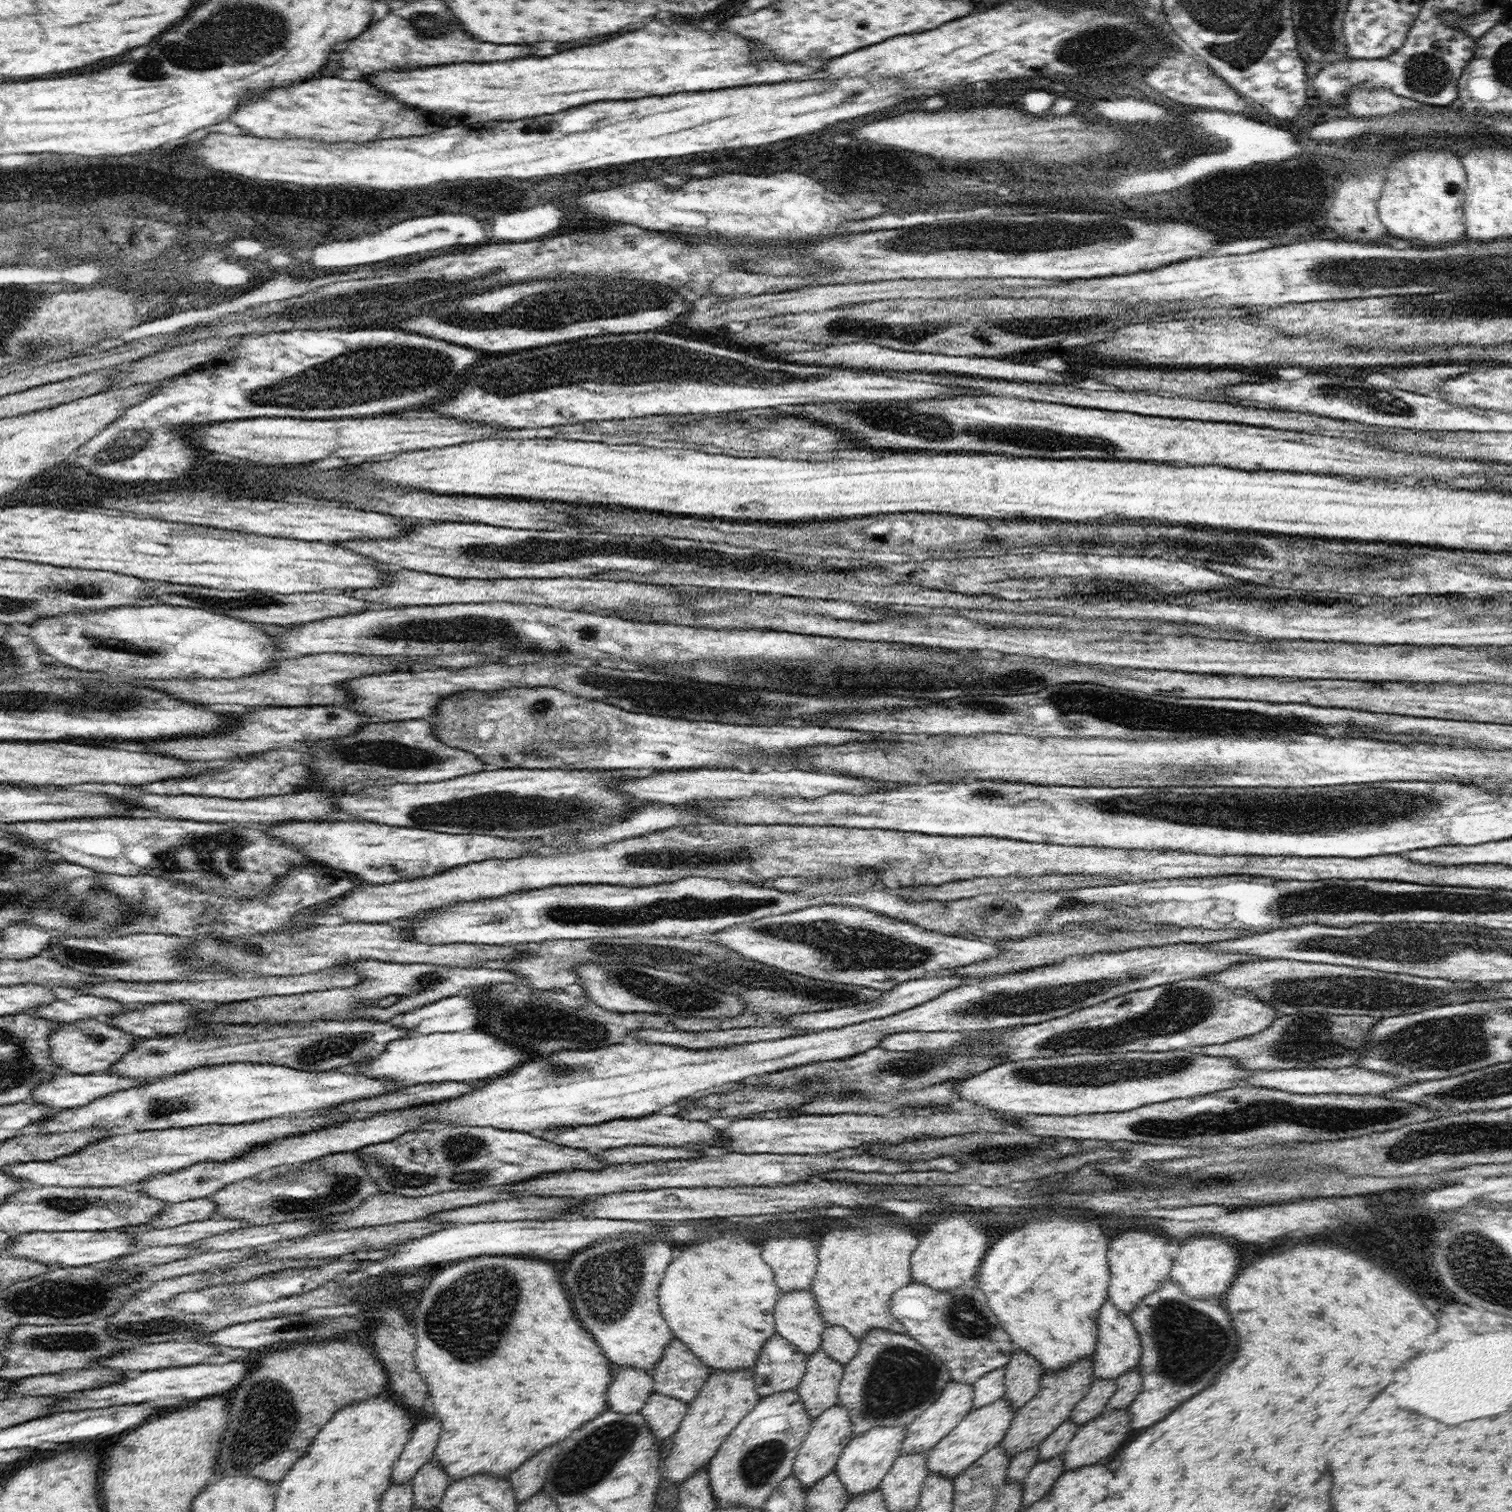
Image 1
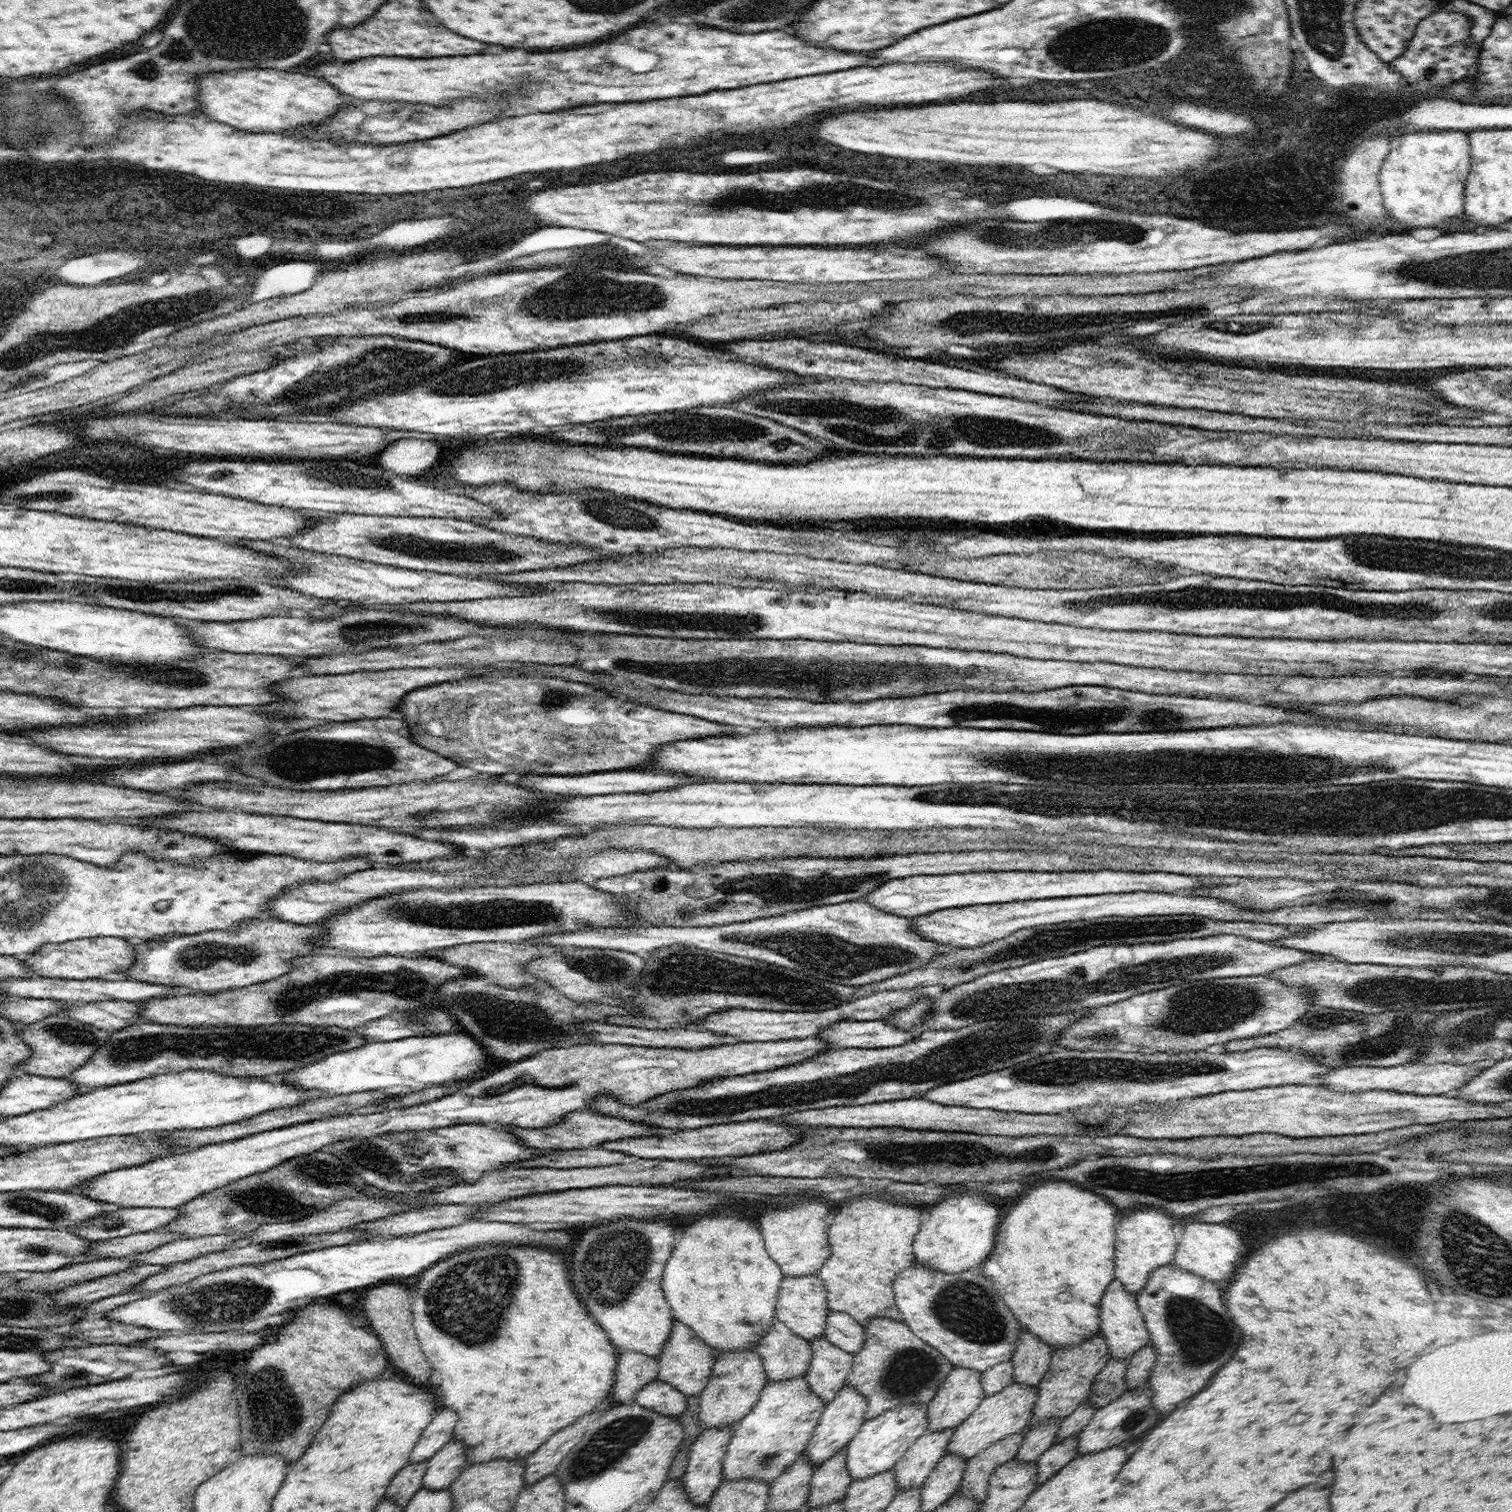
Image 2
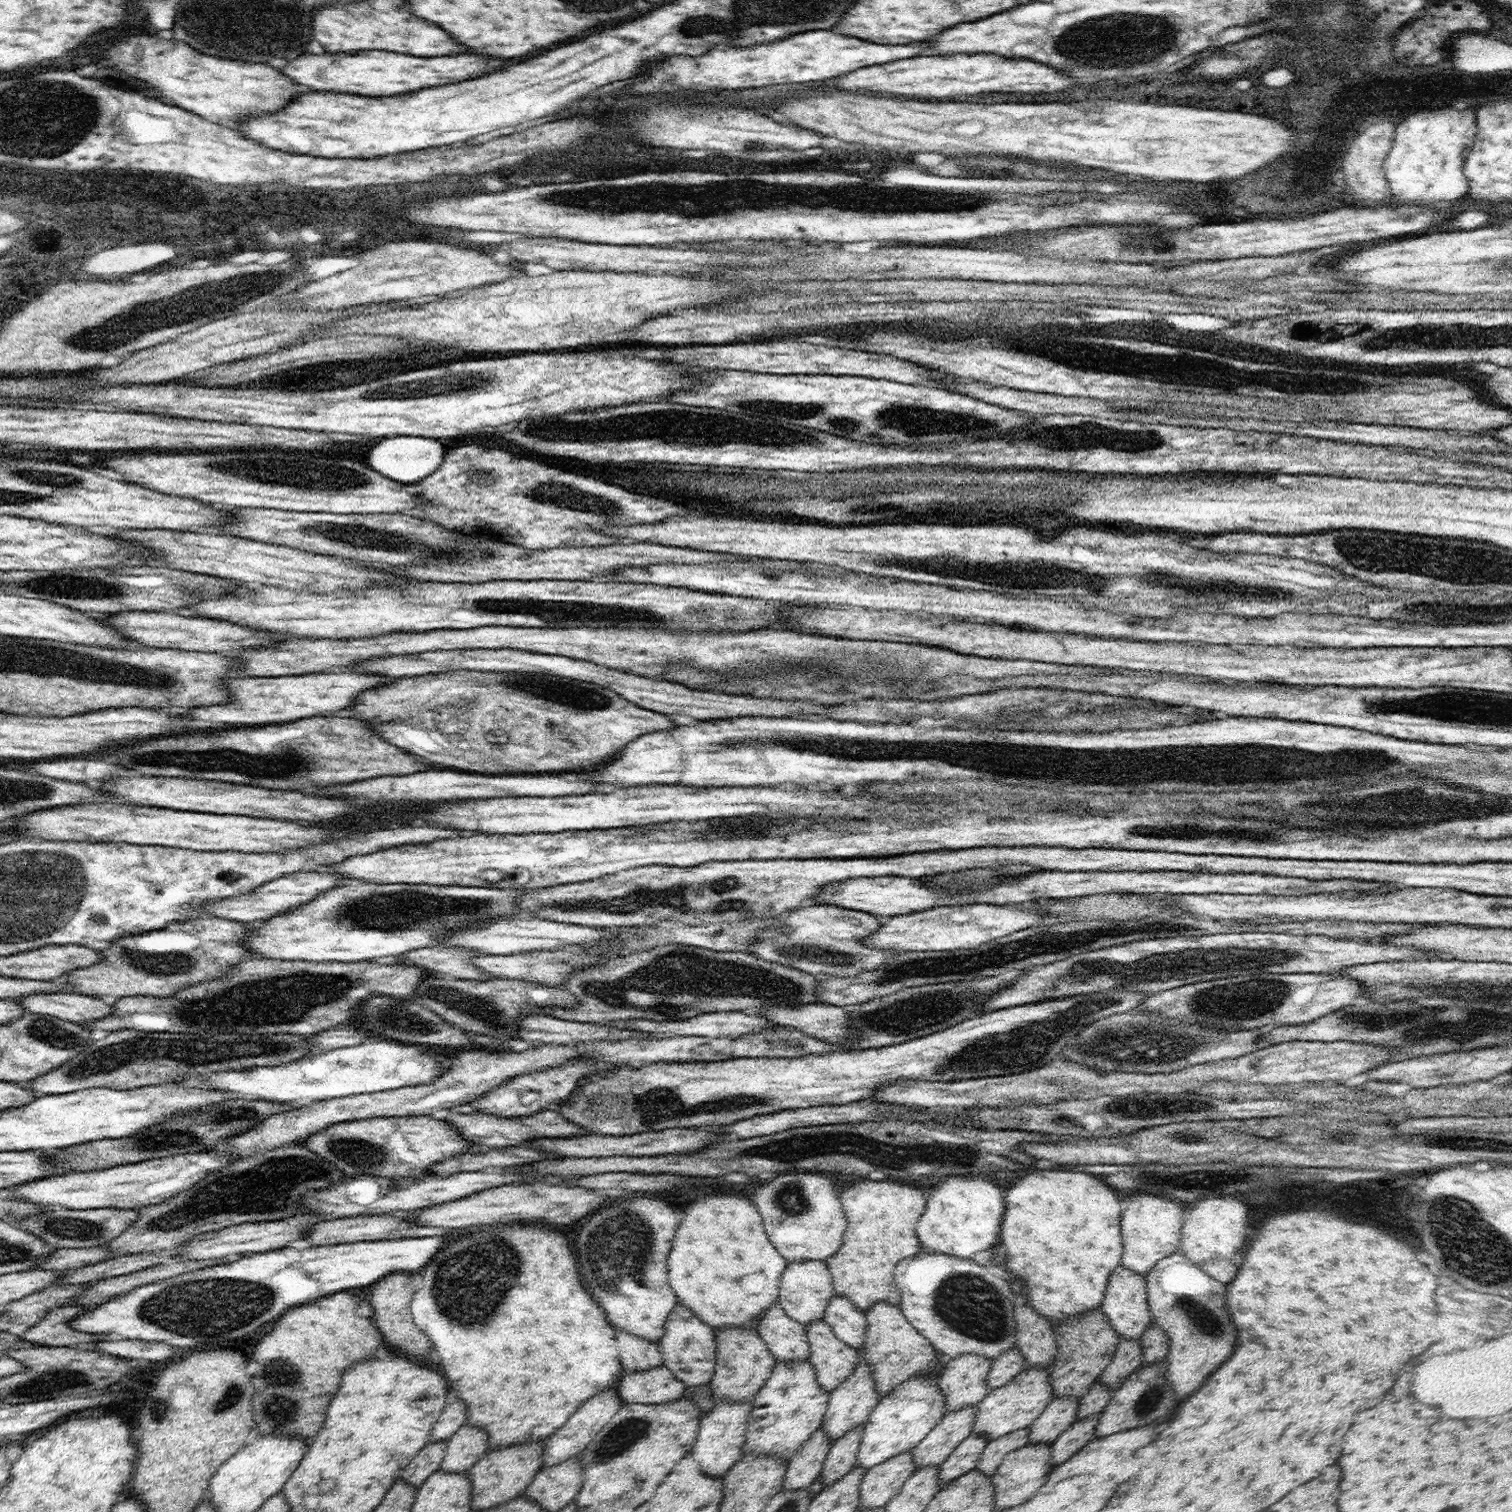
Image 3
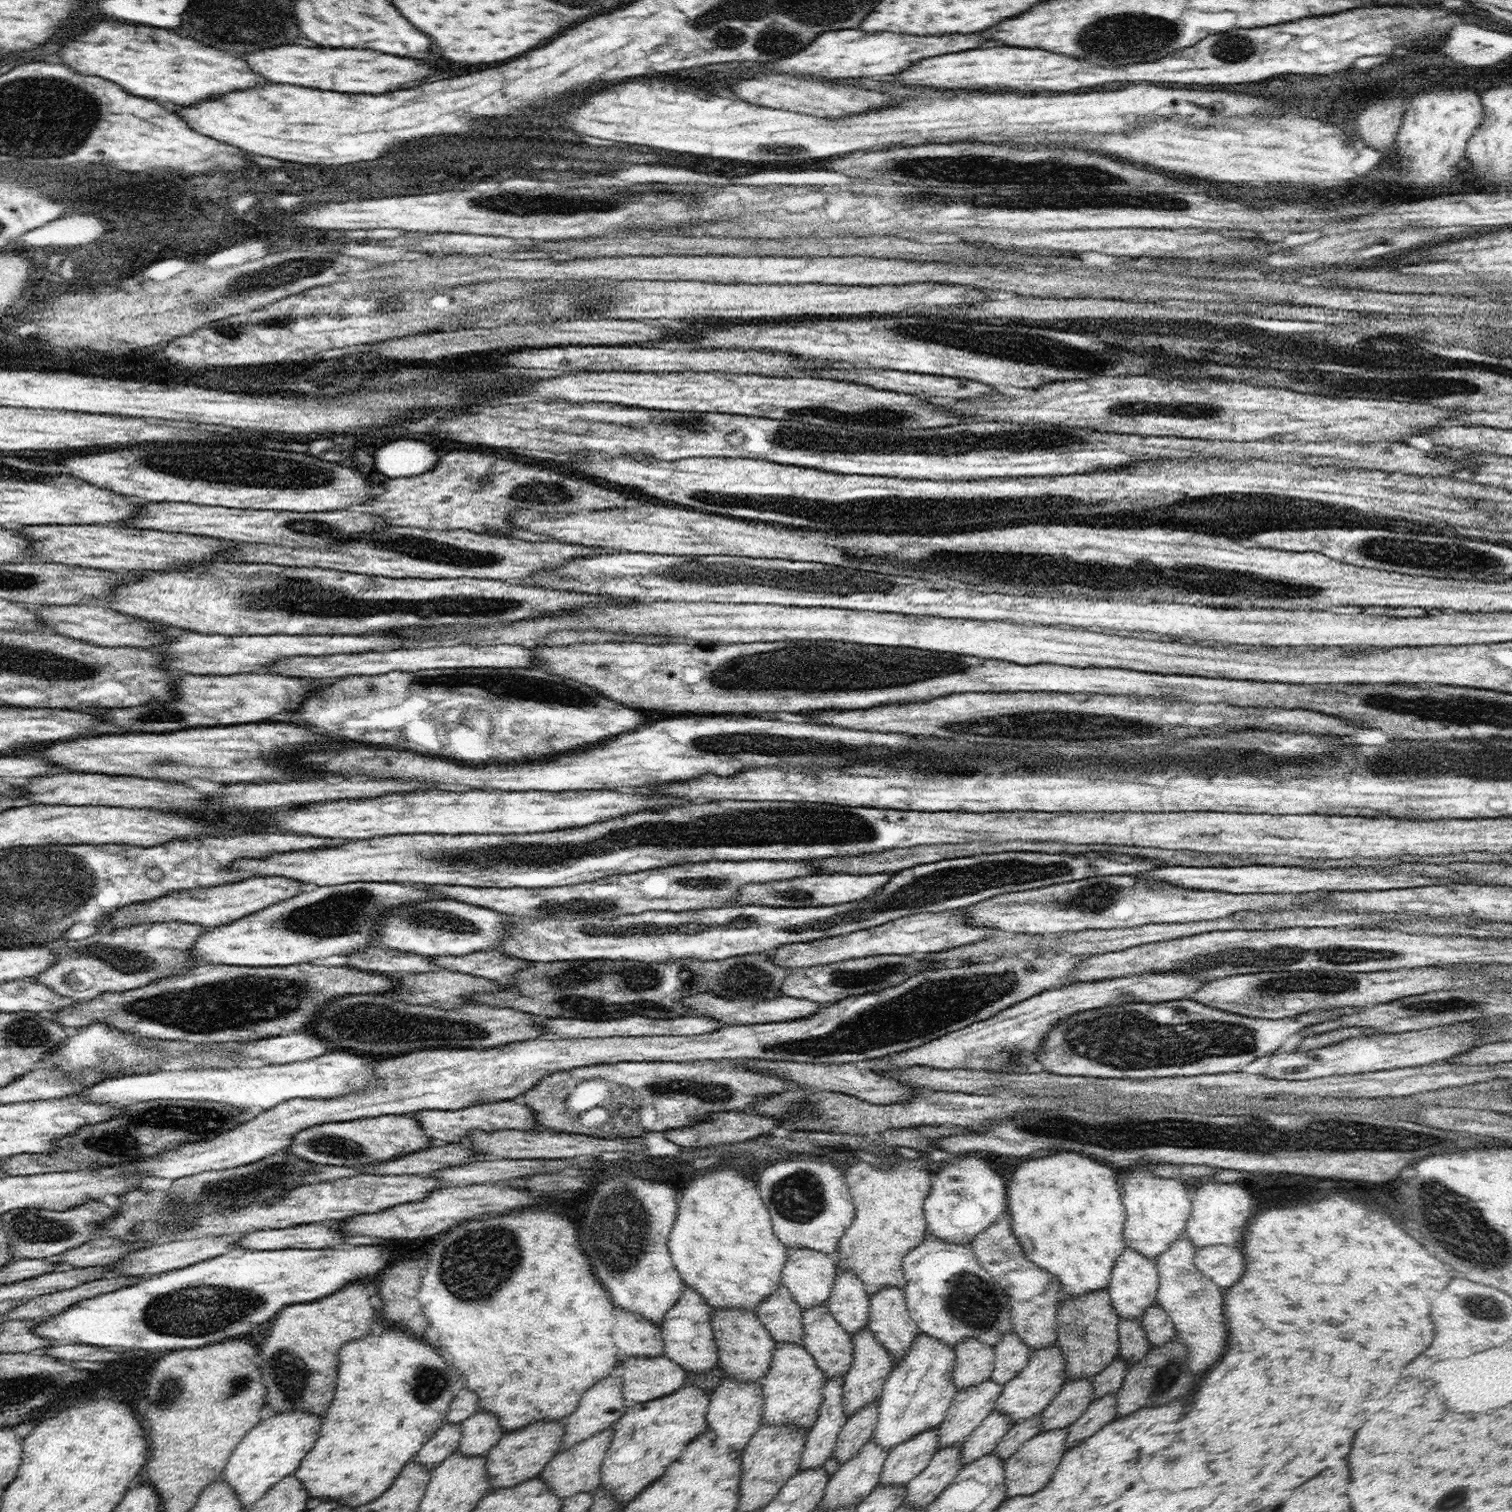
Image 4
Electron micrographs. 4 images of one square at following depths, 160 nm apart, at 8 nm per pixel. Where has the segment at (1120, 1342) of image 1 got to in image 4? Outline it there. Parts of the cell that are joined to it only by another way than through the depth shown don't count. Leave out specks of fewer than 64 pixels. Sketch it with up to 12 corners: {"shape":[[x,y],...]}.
{"shape":[[1127,1246],[1107,1286],[1120,1318],[1156,1303],[1155,1259]]}

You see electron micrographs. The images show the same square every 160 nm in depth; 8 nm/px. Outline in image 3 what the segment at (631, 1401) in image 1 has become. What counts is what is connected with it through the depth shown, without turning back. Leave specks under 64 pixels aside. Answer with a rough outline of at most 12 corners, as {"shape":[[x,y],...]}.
{"shape":[[618,1329],[626,1372],[663,1364],[658,1343]]}

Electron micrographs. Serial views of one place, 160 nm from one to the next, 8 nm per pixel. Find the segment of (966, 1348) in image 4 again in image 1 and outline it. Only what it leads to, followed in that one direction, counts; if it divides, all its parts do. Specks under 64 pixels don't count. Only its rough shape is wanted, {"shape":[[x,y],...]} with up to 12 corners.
{"shape":[[951,1380],[907,1426],[900,1455],[930,1451],[973,1409],[973,1385]]}

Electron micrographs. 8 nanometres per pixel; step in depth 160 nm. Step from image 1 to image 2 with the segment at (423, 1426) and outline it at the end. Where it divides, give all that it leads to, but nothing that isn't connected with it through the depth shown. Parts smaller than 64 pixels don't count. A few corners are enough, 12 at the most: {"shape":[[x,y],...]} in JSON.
{"shape":[[439,1408],[409,1462],[430,1460],[453,1438],[456,1412]]}

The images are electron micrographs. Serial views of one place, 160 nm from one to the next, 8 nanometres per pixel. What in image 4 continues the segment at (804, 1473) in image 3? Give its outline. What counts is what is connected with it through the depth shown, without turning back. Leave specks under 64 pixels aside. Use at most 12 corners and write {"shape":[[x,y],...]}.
{"shape":[[843,1377],[827,1379],[800,1471],[833,1456],[847,1421]]}

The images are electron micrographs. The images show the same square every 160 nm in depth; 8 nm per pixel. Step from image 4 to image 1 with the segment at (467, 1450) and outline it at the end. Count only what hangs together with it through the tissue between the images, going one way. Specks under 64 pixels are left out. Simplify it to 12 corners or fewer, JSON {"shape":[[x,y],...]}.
{"shape":[[436,1459],[413,1476],[414,1507],[438,1508],[452,1480]]}

